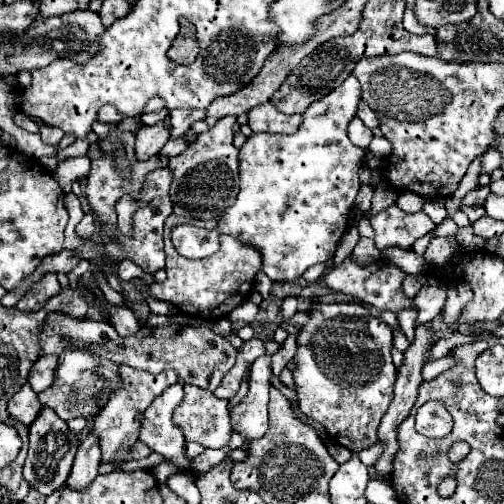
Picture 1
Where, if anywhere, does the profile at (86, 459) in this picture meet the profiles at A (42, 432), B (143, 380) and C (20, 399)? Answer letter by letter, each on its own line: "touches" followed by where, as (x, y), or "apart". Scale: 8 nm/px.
A: touches (72, 462)
B: touches (99, 445)
C: apart

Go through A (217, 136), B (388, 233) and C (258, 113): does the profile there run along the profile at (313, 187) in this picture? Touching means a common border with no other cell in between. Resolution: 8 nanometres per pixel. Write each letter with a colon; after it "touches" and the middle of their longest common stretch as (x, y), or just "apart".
A: touches (237, 189)
B: apart
C: touches (283, 133)

